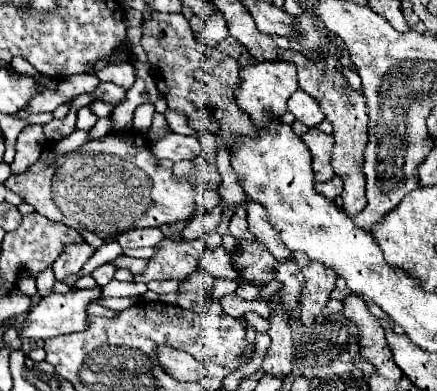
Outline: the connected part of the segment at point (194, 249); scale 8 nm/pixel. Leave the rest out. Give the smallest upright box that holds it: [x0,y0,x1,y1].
[134,238,204,282]

